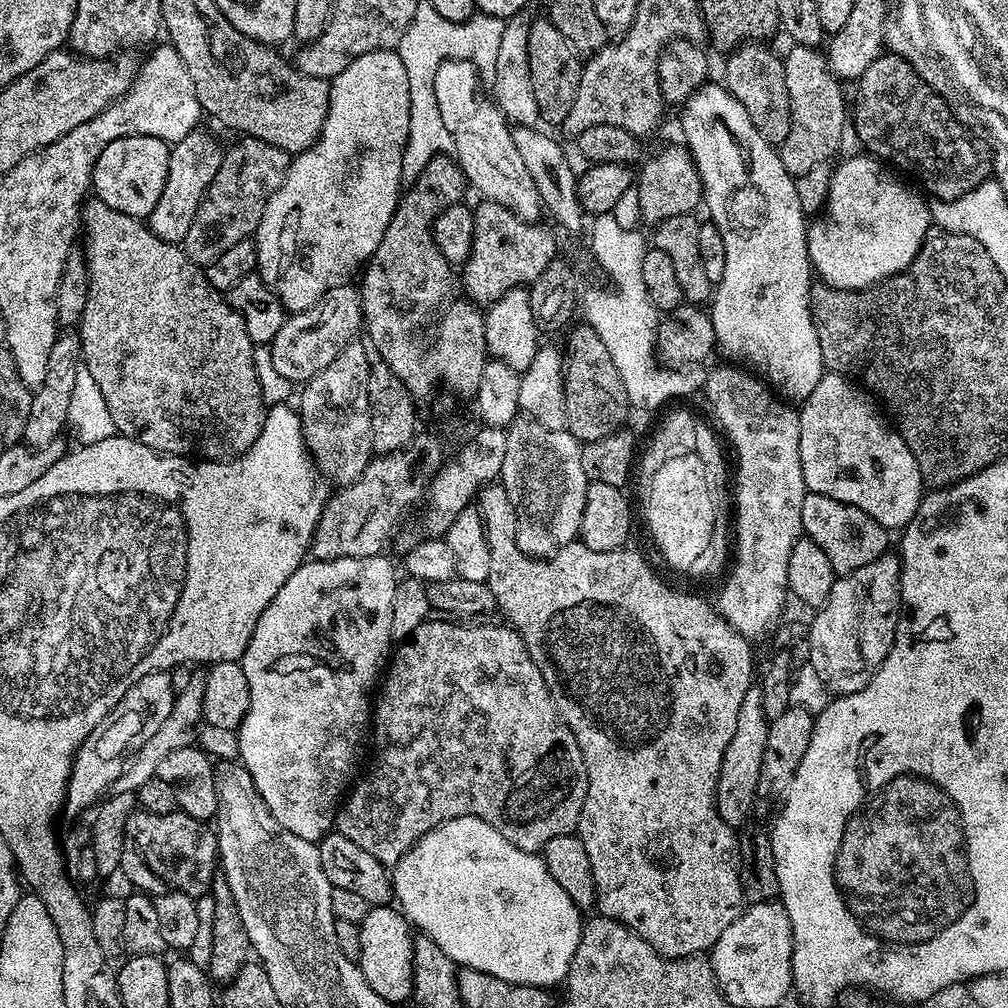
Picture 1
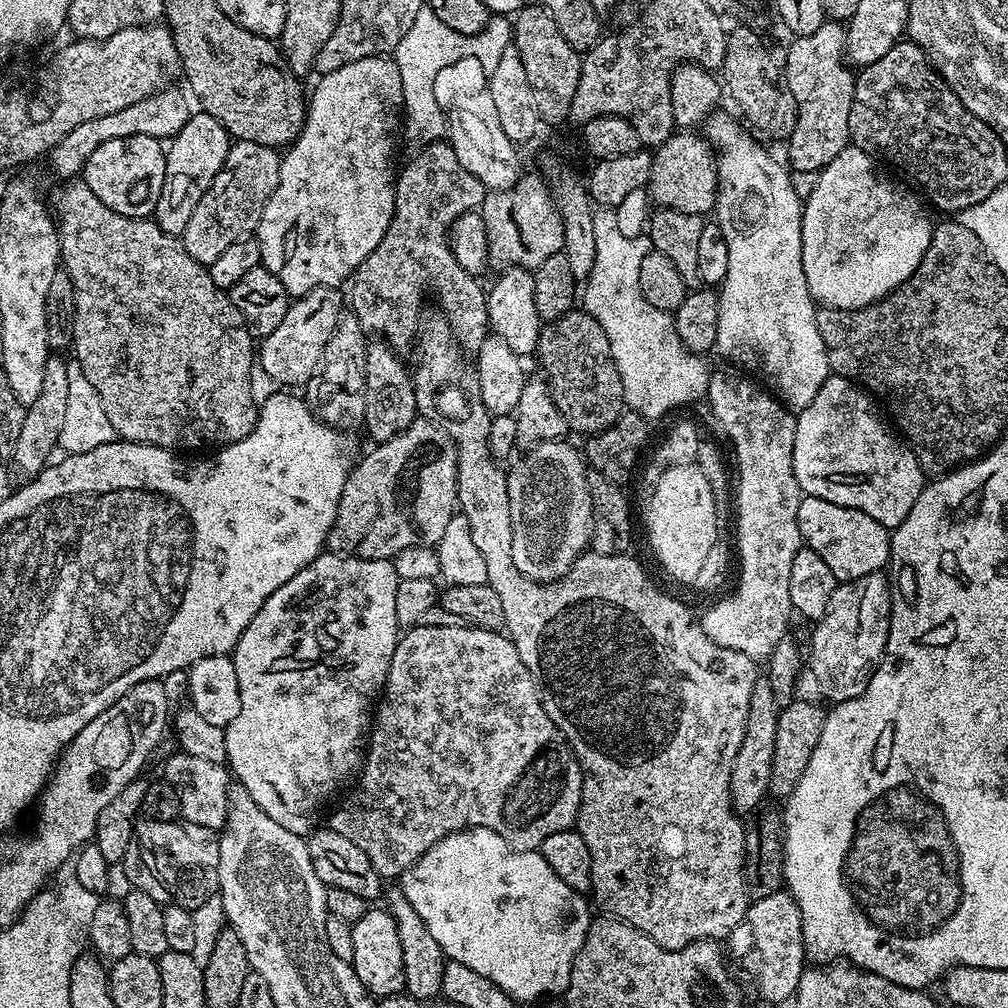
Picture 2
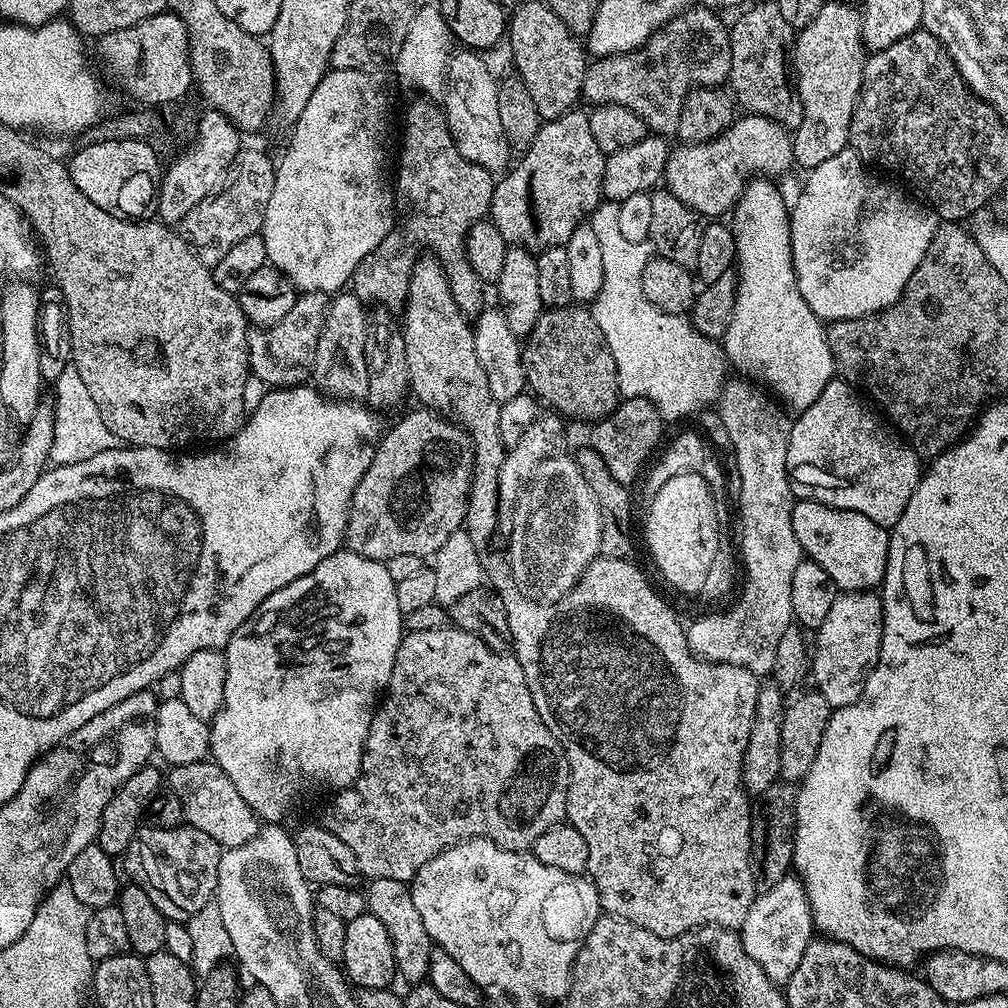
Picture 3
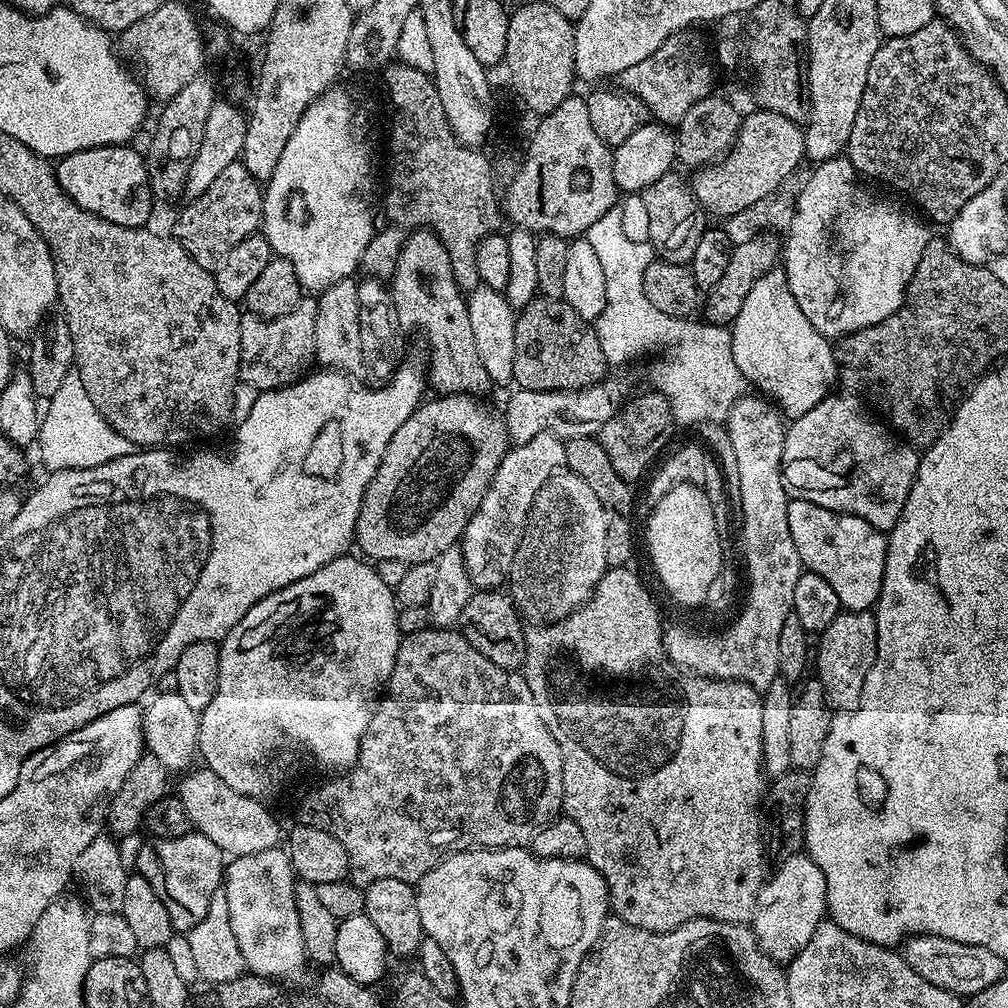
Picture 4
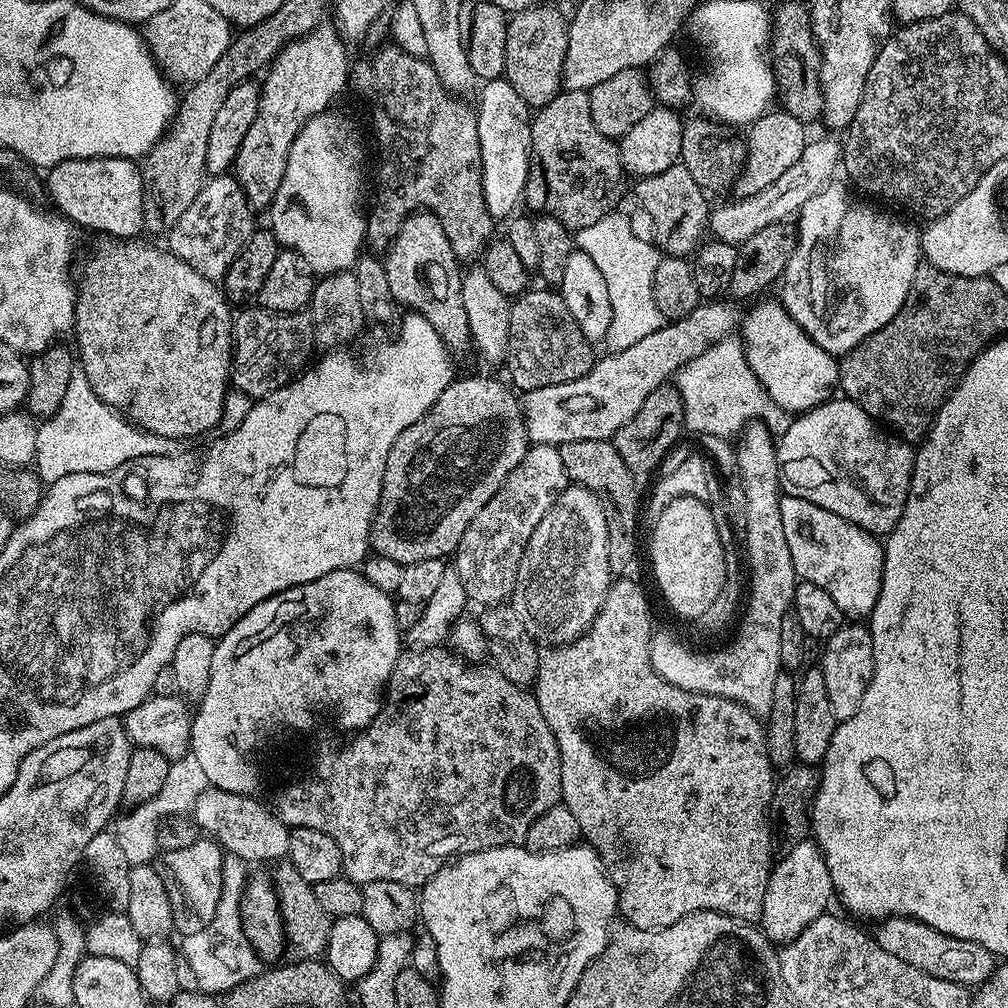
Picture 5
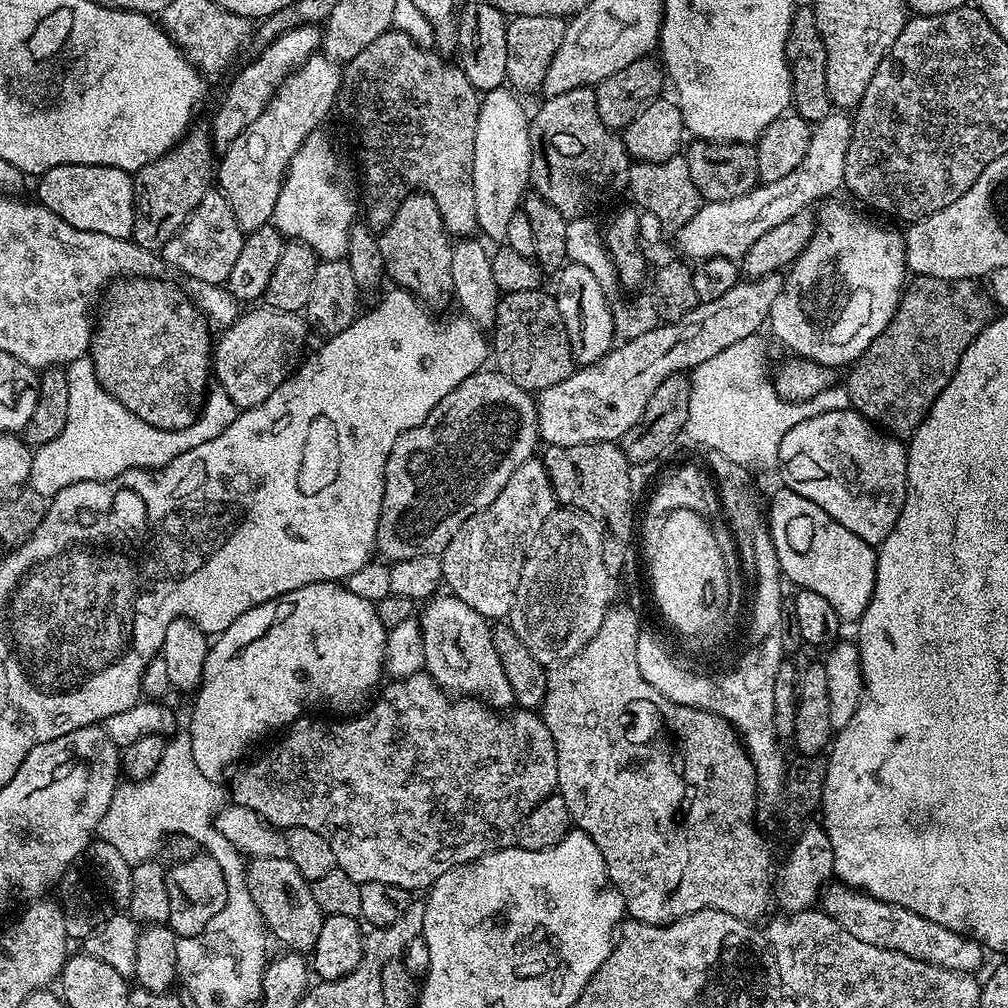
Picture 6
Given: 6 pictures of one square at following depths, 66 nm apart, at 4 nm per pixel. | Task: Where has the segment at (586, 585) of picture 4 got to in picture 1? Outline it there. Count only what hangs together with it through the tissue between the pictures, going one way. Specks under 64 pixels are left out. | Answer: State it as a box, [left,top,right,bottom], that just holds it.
[498,422,590,558]

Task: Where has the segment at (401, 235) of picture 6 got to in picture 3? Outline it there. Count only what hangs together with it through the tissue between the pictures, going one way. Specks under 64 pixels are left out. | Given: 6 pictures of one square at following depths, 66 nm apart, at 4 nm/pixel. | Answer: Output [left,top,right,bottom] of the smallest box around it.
[402,254,506,541]

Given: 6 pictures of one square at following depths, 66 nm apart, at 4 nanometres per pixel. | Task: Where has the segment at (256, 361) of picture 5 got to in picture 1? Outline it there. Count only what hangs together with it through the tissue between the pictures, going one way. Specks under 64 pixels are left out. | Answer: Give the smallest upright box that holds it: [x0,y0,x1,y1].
[270,283,363,382]

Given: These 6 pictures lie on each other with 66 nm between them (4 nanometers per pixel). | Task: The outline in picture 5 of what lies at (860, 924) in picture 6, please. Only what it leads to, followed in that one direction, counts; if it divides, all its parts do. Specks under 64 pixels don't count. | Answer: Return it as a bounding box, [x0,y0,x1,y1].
[874,916,997,986]

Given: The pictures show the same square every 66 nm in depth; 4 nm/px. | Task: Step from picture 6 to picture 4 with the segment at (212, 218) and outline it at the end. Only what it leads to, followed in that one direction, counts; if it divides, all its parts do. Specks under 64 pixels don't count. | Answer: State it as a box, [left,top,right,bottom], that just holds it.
[175,162,264,274]

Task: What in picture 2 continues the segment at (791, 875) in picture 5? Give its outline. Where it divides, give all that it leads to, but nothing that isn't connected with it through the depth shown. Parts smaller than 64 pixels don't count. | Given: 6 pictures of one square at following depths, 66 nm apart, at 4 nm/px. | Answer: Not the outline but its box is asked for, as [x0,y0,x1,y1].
[726,890,806,1004]

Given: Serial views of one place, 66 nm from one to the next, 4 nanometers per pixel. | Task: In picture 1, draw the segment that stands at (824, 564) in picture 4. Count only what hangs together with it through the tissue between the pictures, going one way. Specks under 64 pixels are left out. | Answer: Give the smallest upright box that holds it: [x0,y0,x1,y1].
[802,491,889,577]

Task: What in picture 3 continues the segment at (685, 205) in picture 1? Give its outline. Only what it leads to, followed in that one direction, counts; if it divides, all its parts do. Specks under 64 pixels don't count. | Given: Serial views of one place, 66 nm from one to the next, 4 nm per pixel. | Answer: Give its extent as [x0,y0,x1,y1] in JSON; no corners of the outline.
[662,114,794,218]

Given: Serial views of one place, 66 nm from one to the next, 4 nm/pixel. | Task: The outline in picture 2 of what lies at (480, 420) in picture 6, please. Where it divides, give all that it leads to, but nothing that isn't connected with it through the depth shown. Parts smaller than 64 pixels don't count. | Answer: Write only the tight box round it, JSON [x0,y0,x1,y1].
[327,418,458,560]

